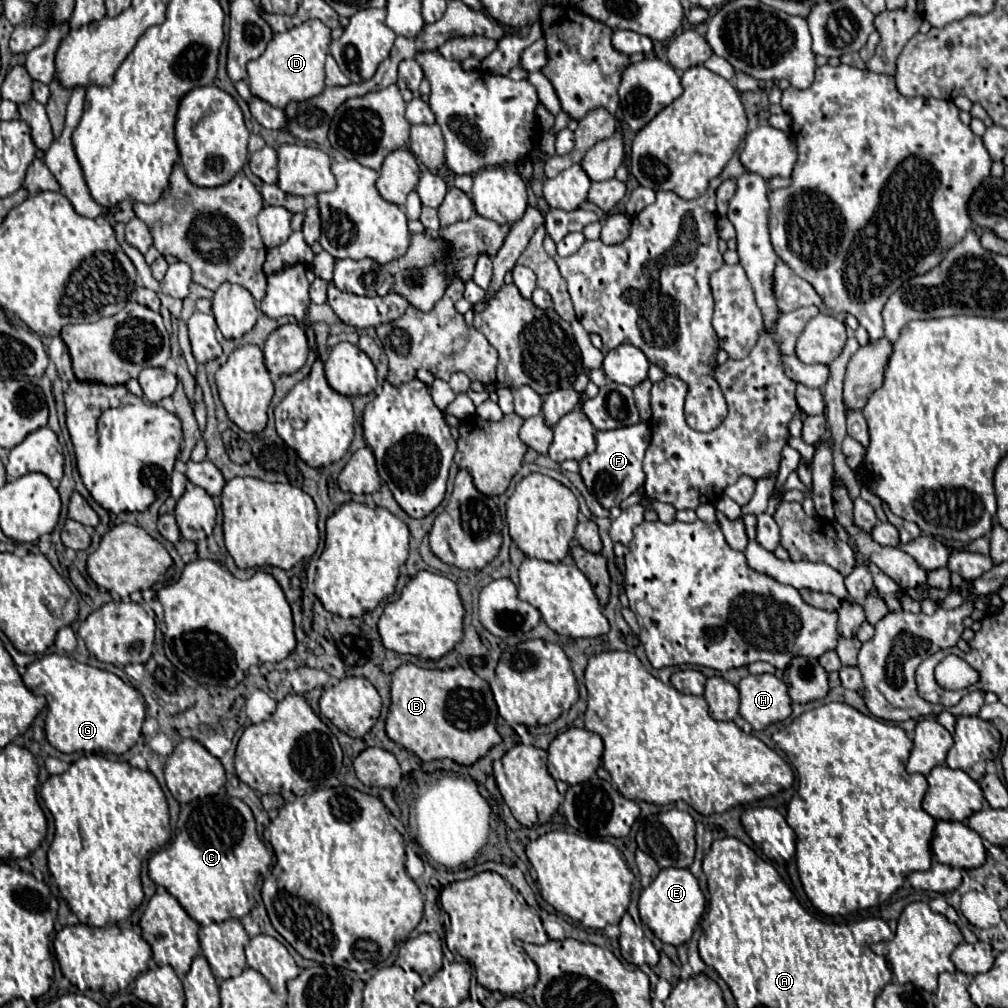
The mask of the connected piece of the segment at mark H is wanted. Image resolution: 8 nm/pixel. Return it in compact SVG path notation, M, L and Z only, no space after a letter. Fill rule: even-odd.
M748 675L738 683L740 691L740 715L752 725L754 731L768 727L770 723L790 717L790 697L784 681L776 675Z

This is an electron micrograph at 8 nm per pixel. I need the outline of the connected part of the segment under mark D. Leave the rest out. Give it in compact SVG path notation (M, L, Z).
M304 21L284 33L274 33L266 51L248 63L248 85L252 95L274 107L286 107L288 101L304 101L320 95L324 89L324 61L330 45L330 29L322 21Z

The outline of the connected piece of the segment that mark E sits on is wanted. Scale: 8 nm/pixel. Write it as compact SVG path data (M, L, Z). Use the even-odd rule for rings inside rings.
M670 867L662 869L658 877L642 891L638 901L638 911L642 923L664 943L670 945L682 945L686 943L702 913L706 907L706 899L698 887L698 879L690 873L690 869L680 869L680 867Z

